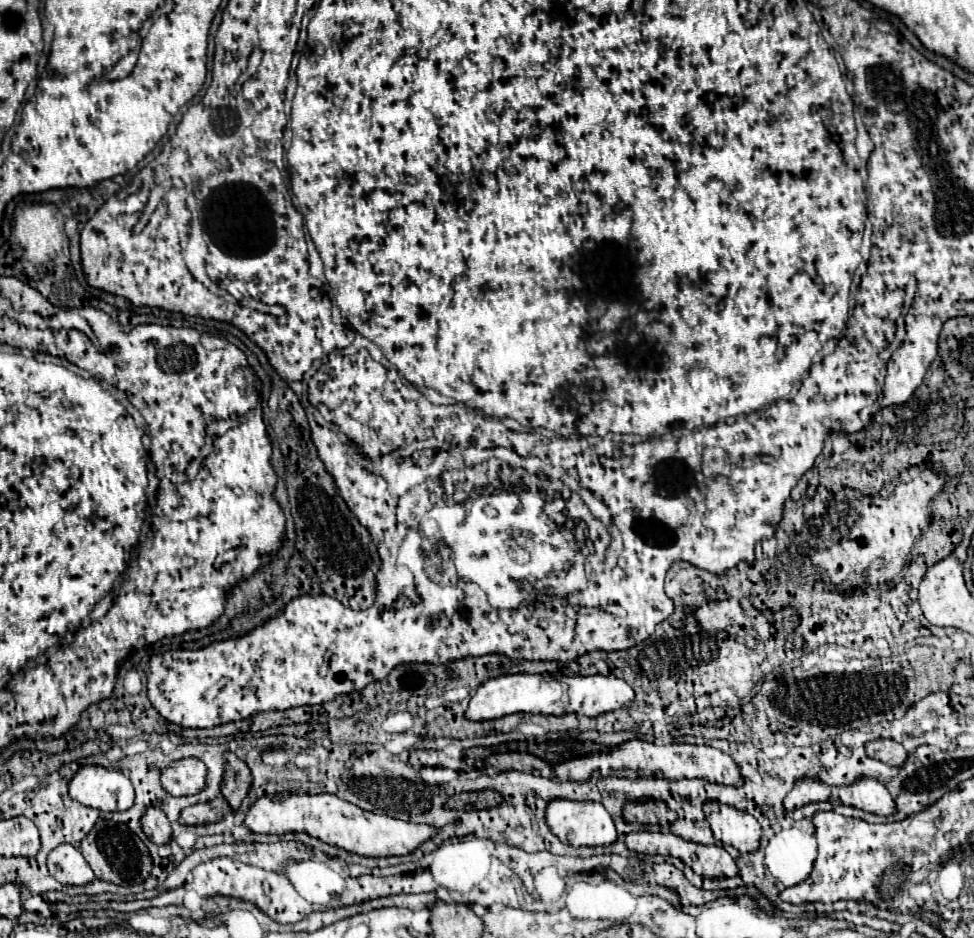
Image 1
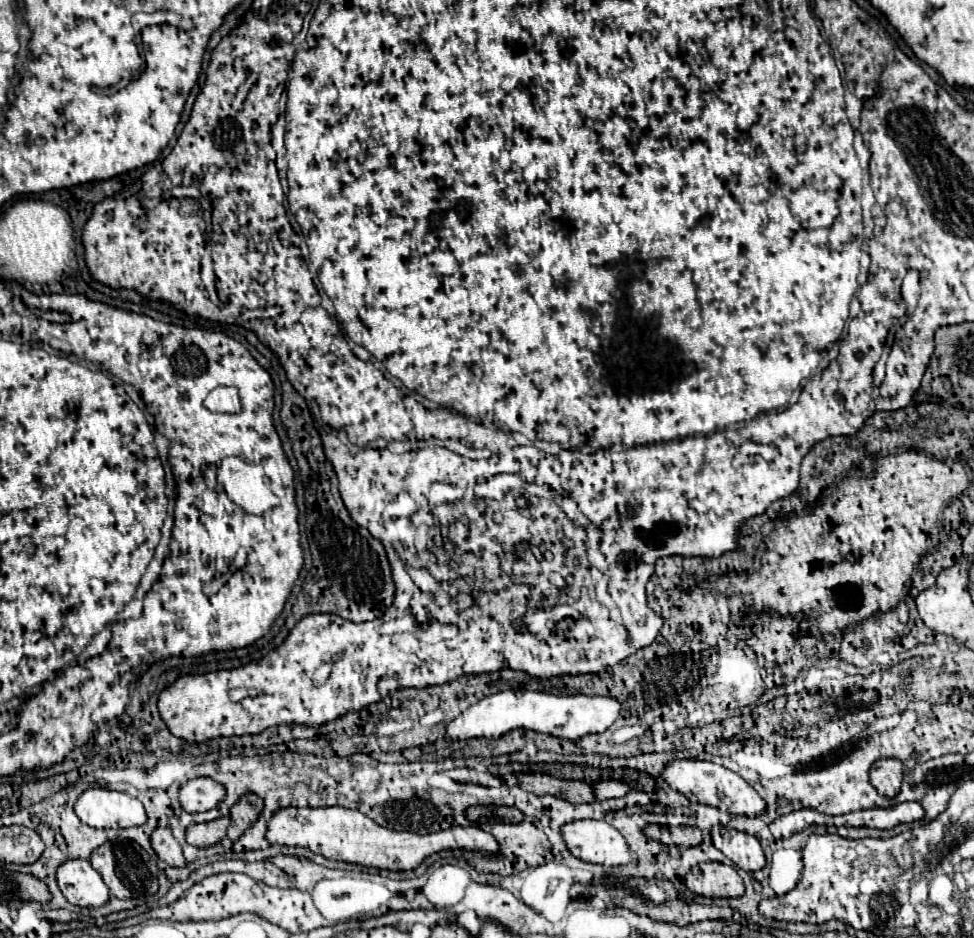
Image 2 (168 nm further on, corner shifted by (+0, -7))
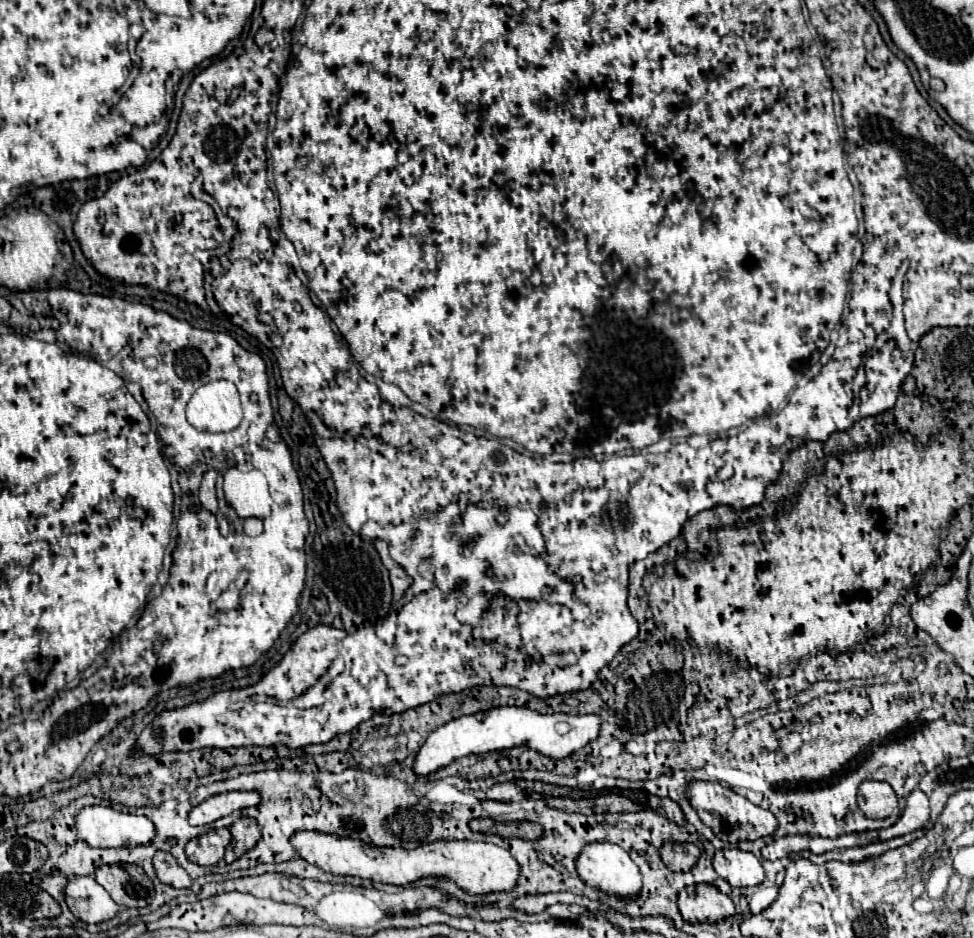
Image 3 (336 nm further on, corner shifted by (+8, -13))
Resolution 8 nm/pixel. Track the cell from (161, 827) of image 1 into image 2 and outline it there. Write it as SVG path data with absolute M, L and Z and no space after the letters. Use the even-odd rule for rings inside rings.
M167 827L155 829L151 835L151 845L153 845L153 851L157 853L157 857L163 859L167 865L171 865L171 867L183 867L185 865L181 845L175 841L171 829L167 829Z

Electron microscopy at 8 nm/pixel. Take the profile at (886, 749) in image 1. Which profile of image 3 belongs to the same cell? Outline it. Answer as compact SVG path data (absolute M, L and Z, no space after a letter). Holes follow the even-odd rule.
M865 781L859 787L857 805L869 819L885 819L897 807L897 795L889 783Z

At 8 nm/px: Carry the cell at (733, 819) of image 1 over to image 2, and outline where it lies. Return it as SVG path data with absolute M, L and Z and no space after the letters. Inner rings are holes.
M715 825L715 829L711 829L711 837L715 847L723 851L737 867L757 871L765 865L765 855L757 837L737 829L727 829L723 825Z

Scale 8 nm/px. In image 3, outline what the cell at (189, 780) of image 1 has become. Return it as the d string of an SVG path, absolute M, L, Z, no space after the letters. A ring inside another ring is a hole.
M227 791L227 793L215 795L215 797L203 801L201 805L197 805L189 813L189 823L195 827L207 825L207 823L213 823L233 811L239 811L245 807L257 807L259 803L261 803L261 799L259 799L259 793L255 793L255 791L245 791L245 793Z

